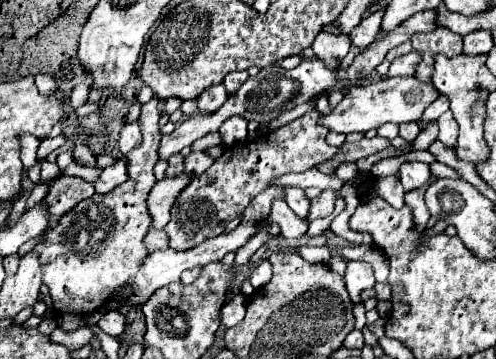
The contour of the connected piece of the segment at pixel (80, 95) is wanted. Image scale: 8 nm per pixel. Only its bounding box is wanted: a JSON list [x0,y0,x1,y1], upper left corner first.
[68,83,90,109]

